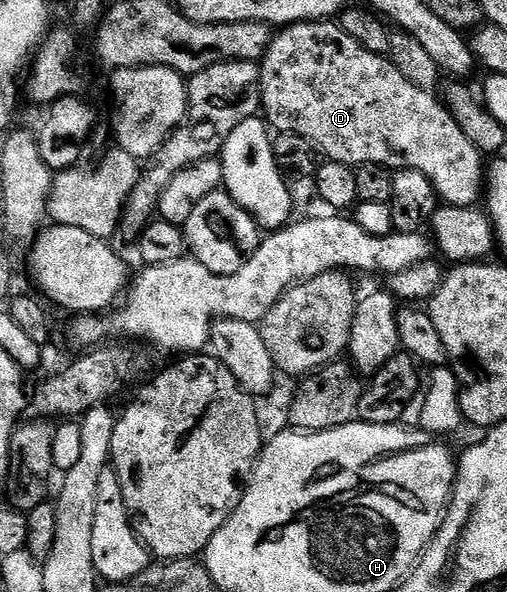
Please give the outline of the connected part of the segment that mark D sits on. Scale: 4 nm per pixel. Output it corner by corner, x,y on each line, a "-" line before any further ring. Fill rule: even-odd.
329,20
301,21
295,25
285,26
281,31
273,34
268,51
260,62
260,68
262,71
262,103
260,109
271,130
278,133
300,135
311,141
315,150
323,158
338,161
342,165
357,167
364,163
376,163
391,171
399,169
420,171
420,175
424,175
428,179
428,183
432,183
432,187
438,193
439,202
447,205
474,207
479,204
484,193
483,153
476,147
472,147
472,143
464,136
464,131
460,131
460,127
456,127
456,119
452,119
452,115
446,110
445,104
434,93
428,93
420,87
416,87
416,83
408,83
408,79
404,79
404,75
400,75
400,71
396,71
396,67
391,63
389,56
368,51
363,45
356,43
356,39
352,39
352,35
345,33
341,24

